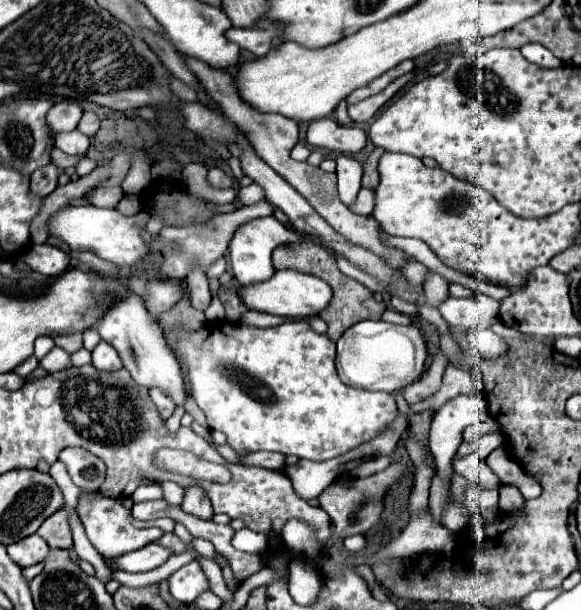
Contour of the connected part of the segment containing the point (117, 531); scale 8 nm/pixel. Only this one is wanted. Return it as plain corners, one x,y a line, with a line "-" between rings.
92,498
92,500
78,500
76,512
86,528
86,536
92,542
92,546
100,552
100,554
110,554
110,556
118,556
118,554
126,554
132,550
138,550
150,542
154,542
156,538
160,538
162,530
160,528
136,528
132,526
132,512
130,508
126,508
120,500
112,500
112,498

